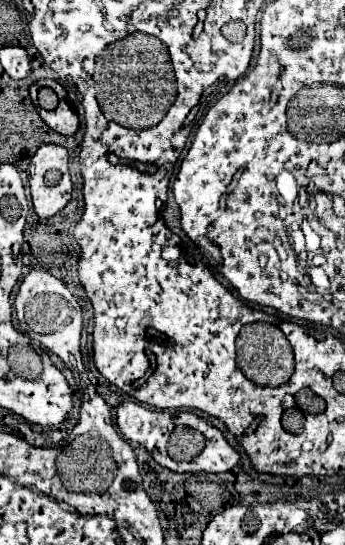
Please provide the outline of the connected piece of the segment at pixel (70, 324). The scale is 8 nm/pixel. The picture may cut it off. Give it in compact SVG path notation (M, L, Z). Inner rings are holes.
M32 270L22 282L16 296L16 314L20 320L20 330L26 332L36 342L44 344L50 352L60 356L64 364L74 372L74 376L84 374L84 362L80 352L82 334L82 308L68 286L44 270Z

